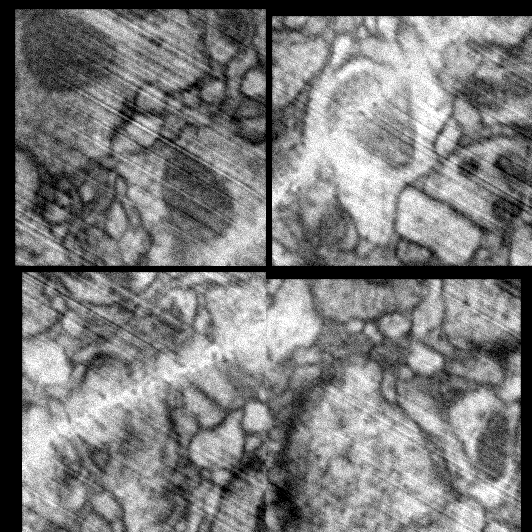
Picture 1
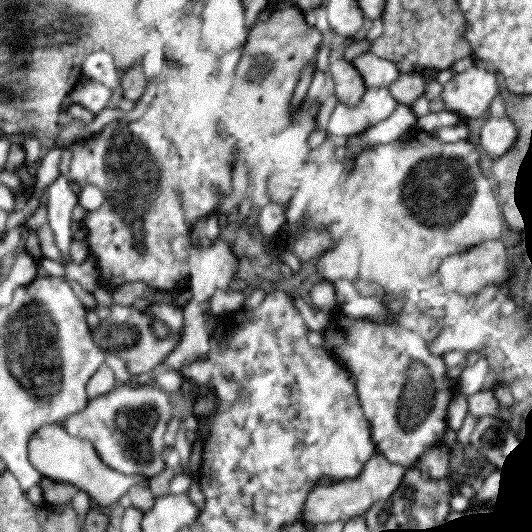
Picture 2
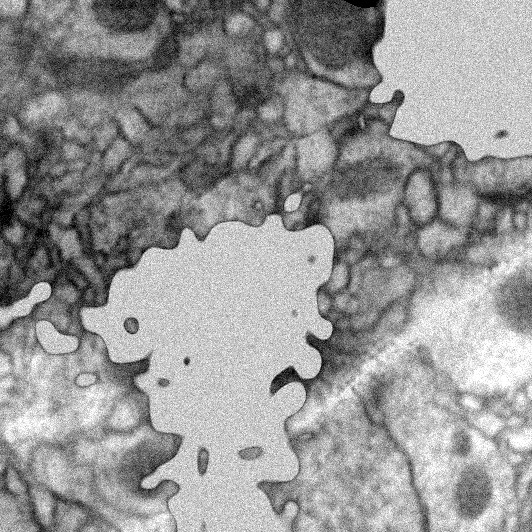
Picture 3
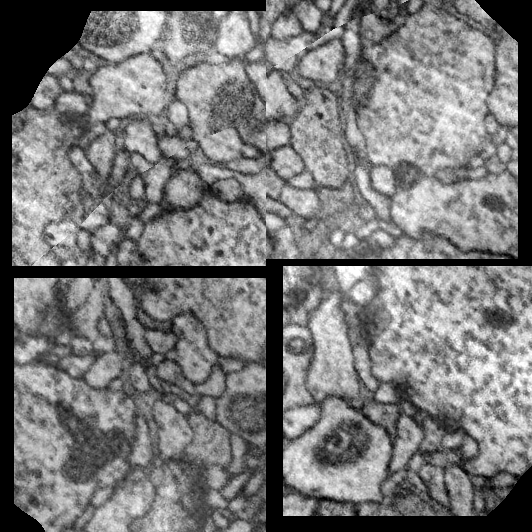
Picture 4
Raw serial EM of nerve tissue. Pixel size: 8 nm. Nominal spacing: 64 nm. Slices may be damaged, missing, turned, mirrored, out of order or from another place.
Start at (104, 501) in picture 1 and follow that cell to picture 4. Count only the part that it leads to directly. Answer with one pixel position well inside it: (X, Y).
(287, 163)

